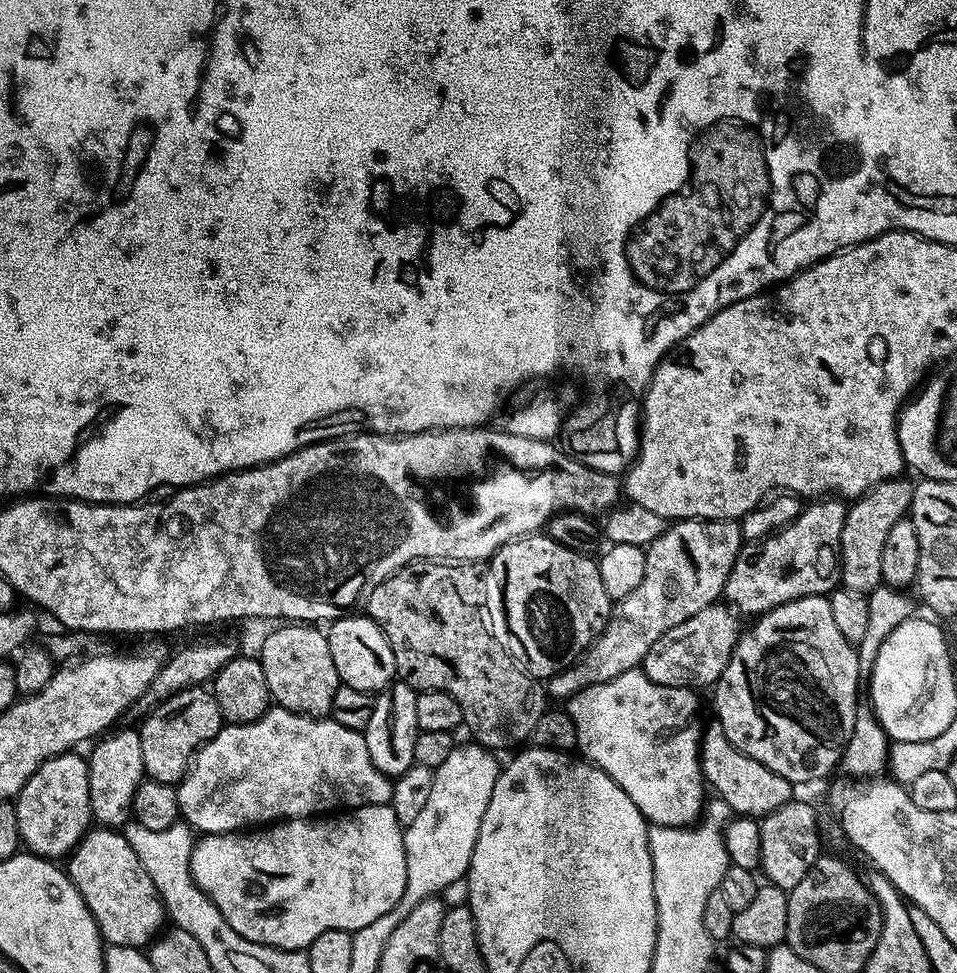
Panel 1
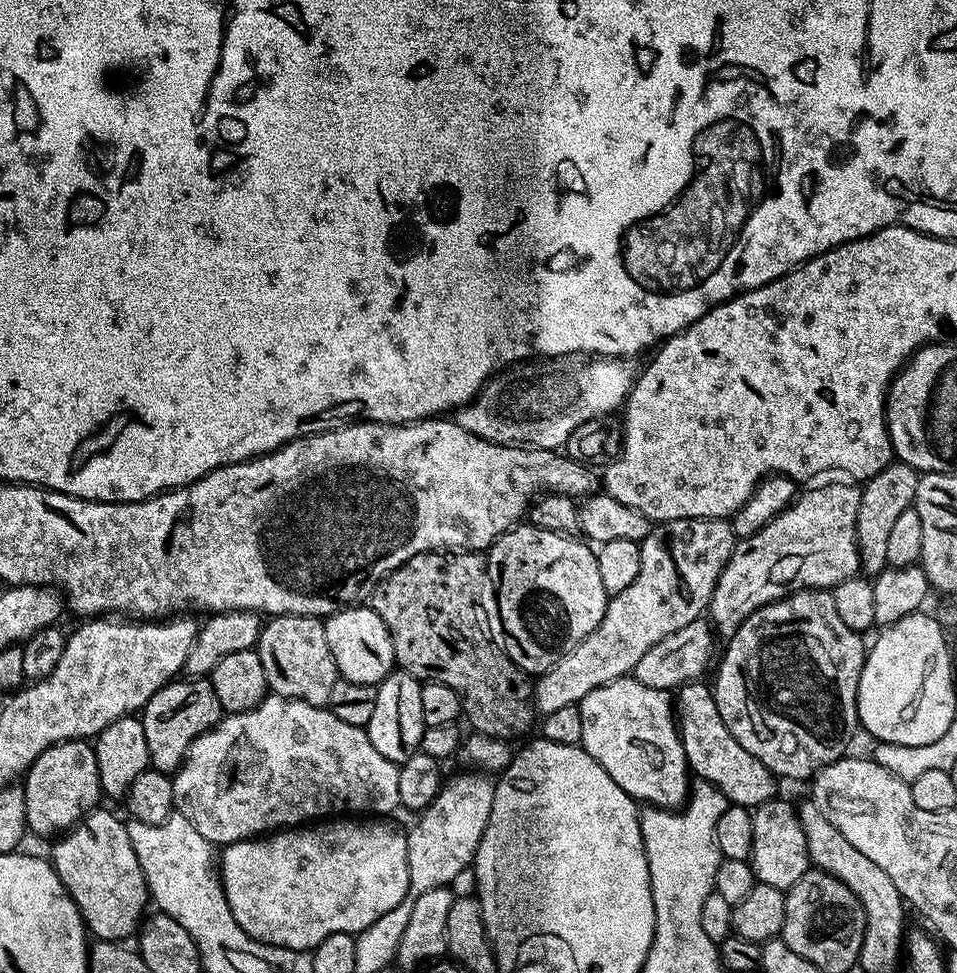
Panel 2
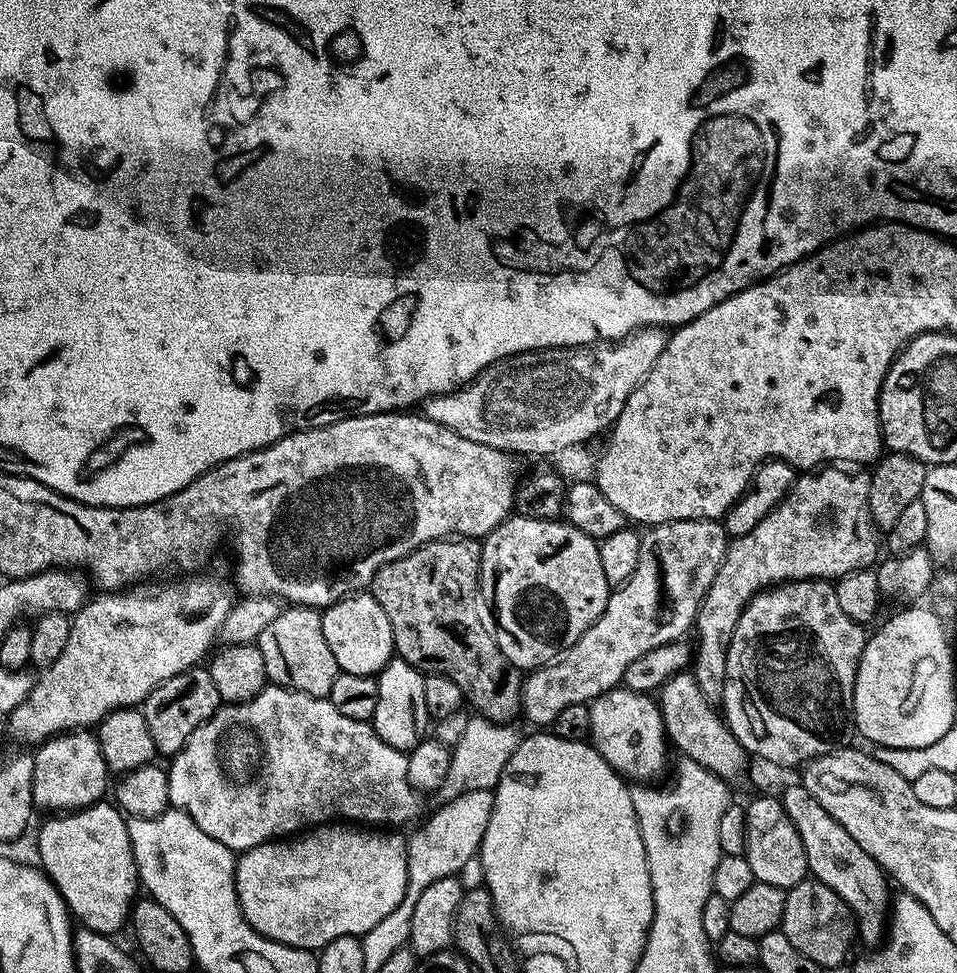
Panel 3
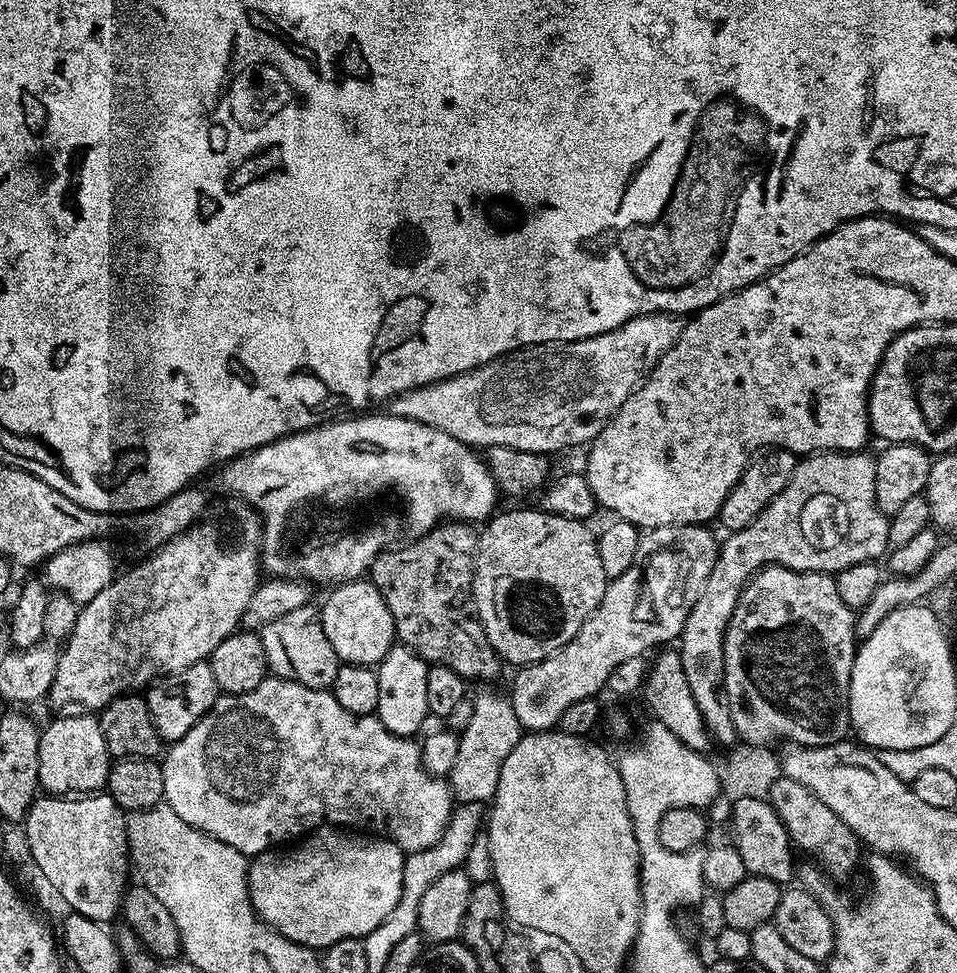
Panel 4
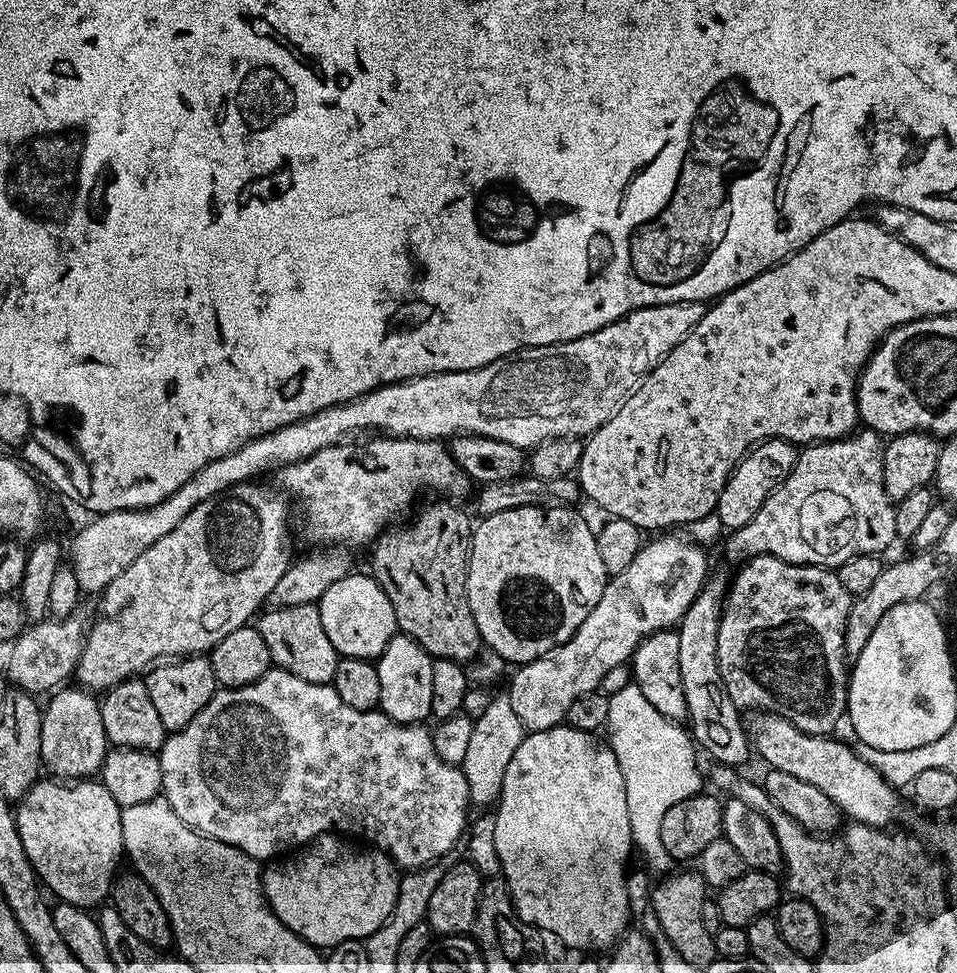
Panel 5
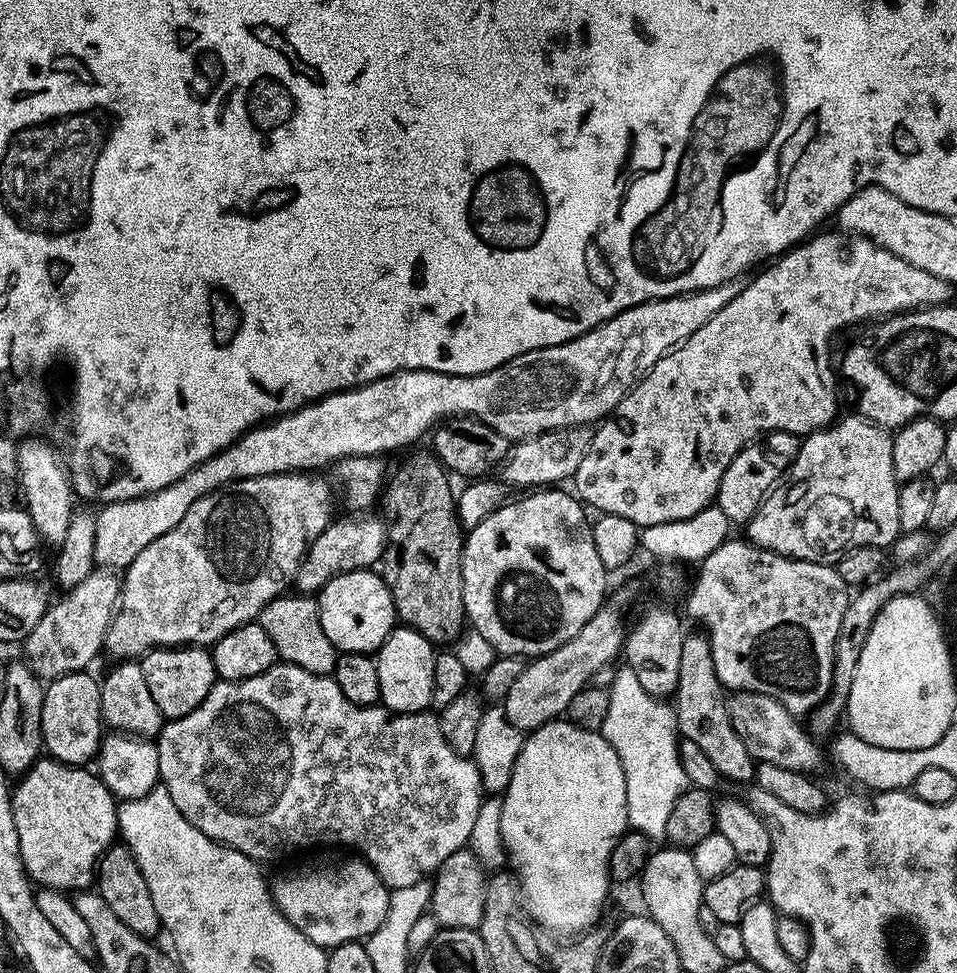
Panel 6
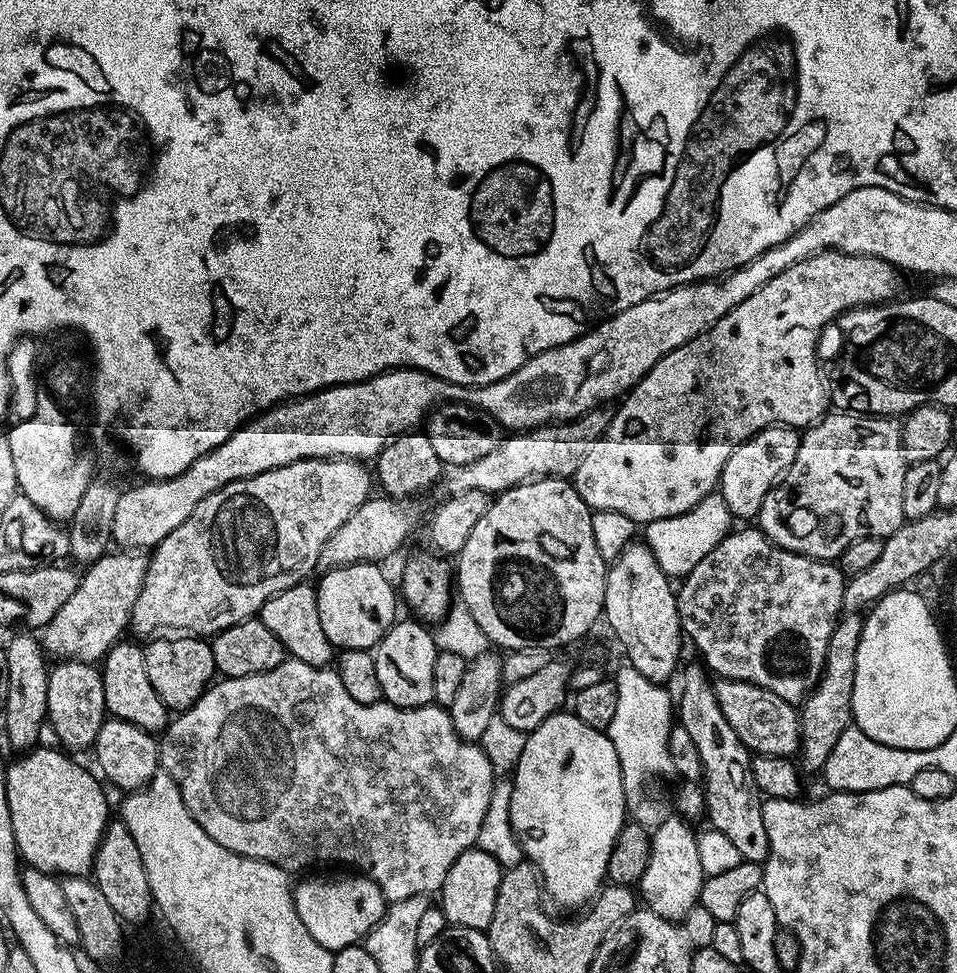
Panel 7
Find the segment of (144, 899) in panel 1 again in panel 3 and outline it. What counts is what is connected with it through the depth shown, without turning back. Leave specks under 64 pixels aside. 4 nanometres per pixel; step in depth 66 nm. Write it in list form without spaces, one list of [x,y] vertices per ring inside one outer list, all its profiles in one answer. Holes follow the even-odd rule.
[[[101,802],[75,812],[52,814],[47,819],[36,836],[39,867],[83,927],[103,936],[116,934],[129,923],[132,905],[142,888],[124,813],[115,803]]]

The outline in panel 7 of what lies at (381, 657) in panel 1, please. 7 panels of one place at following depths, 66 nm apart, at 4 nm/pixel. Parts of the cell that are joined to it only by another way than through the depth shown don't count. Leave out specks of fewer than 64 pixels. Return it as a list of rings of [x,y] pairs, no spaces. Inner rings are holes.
[[[351,564],[345,568],[325,571],[318,583],[318,618],[322,618],[322,630],[337,649],[375,649],[380,639],[396,623],[398,592],[384,577],[380,564]]]

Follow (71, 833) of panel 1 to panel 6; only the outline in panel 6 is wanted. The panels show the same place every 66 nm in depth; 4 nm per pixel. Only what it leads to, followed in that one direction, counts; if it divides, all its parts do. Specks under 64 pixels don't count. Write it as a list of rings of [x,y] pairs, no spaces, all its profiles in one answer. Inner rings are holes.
[[[91,671],[71,672],[62,678],[51,681],[44,689],[42,702],[42,734],[44,735],[43,751],[59,764],[84,766],[95,761],[102,739],[102,721],[100,719],[100,680],[91,676]]]

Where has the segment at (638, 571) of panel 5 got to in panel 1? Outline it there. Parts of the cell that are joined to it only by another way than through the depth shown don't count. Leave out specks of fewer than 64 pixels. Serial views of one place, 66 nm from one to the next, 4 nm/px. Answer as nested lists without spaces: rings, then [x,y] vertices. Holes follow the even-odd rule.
[[[677,520],[669,523],[664,529],[662,538],[649,544],[646,549],[646,574],[642,574],[642,583],[632,593],[626,594],[624,600],[615,601],[608,625],[597,636],[596,641],[583,652],[580,659],[574,661],[569,668],[547,677],[547,695],[551,699],[552,696],[556,699],[553,701],[567,702],[587,687],[596,683],[610,682],[611,679],[618,678],[620,674],[625,674],[632,668],[640,668],[650,651],[650,646],[653,646],[664,632],[686,622],[688,618],[717,603],[723,597],[726,578],[730,578],[730,570],[738,558],[741,547],[739,520]]]

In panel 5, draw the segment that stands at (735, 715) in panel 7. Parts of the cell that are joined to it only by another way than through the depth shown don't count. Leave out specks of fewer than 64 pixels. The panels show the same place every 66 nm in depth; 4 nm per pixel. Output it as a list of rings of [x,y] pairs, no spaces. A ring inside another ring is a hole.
[[[752,710],[747,713],[746,716],[746,731],[748,734],[748,742],[749,745],[754,749],[755,755],[756,752],[761,756],[762,759],[765,760],[765,765],[768,768],[777,768],[778,770],[786,770],[786,774],[794,774],[797,778],[803,778],[806,782],[810,782],[814,786],[818,786],[818,790],[822,790],[822,794],[826,794],[829,798],[834,798],[834,802],[840,808],[841,813],[845,817],[848,817],[851,821],[854,821],[857,824],[868,824],[871,828],[882,828],[887,829],[889,827],[888,824],[891,820],[896,820],[900,815],[904,812],[904,804],[900,801],[901,793],[897,791],[897,789],[893,788],[891,784],[886,783],[886,781],[882,778],[882,774],[876,769],[874,766],[870,766],[870,762],[866,762],[864,759],[860,757],[859,751],[854,747],[851,748],[848,744],[843,744],[840,740],[832,740],[836,738],[829,738],[828,736],[811,736],[810,734],[806,734],[802,730],[798,730],[798,726],[794,726],[790,721],[786,718],[782,718],[781,716],[776,716],[773,712],[762,712],[759,710]]]

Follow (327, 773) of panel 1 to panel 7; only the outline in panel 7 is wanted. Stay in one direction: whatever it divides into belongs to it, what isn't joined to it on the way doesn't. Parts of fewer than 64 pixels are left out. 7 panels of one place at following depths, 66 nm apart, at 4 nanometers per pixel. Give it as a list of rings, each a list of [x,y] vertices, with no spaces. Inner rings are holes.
[[[285,658],[278,666],[274,666],[274,670],[266,670],[262,674],[250,674],[242,678],[230,676],[217,679],[215,683],[200,695],[198,702],[194,706],[190,706],[184,712],[179,713],[169,723],[168,727],[164,729],[162,735],[159,737],[158,743],[160,745],[160,768],[168,772],[170,778],[174,778],[178,790],[182,794],[182,802],[186,806],[186,810],[190,810],[190,814],[196,819],[198,826],[202,826],[202,830],[206,830],[206,834],[210,834],[210,838],[214,838],[214,842],[218,842],[218,846],[226,846],[226,850],[230,850],[239,856],[254,858],[255,860],[265,860],[274,866],[284,869],[289,874],[300,872],[303,868],[312,868],[315,864],[349,864],[352,867],[349,869],[369,876],[382,890],[385,901],[388,902],[439,893],[442,882],[446,882],[446,874],[450,870],[450,866],[454,866],[454,858],[458,858],[458,854],[462,854],[466,849],[475,845],[476,839],[478,838],[478,830],[482,826],[482,817],[486,814],[486,806],[490,806],[490,794],[492,793],[494,783],[494,771],[490,758],[487,757],[479,743],[463,740],[454,730],[452,714],[447,707],[430,703],[423,704],[421,708],[395,708],[395,706],[387,702],[381,702],[379,704],[354,702],[354,698],[350,698],[350,694],[346,694],[346,686],[342,686],[342,678],[338,678],[335,667],[325,666],[319,668],[318,666],[310,666],[306,662],[291,658]]]

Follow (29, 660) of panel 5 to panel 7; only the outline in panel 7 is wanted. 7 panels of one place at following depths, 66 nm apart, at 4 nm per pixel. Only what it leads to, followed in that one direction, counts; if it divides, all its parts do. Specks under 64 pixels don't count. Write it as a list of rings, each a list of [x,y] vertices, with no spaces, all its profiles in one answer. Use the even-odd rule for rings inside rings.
[[[112,550],[92,564],[80,576],[70,599],[42,630],[42,648],[57,661],[81,660],[87,664],[103,661],[104,655],[125,635],[132,607],[140,593],[146,567],[145,557],[132,550]]]

